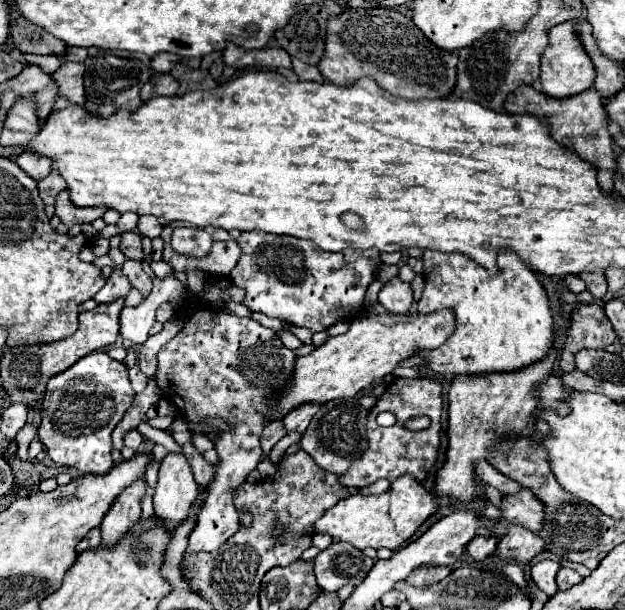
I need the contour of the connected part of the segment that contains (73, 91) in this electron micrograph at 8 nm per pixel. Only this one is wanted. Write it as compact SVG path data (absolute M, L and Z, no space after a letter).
M65 61L53 73L53 77L57 77L57 85L61 89L61 97L57 99L57 105L53 107L53 111L65 109L69 105L81 105L81 103L85 103L83 73L85 73L85 65L83 63L69 63L69 61Z

